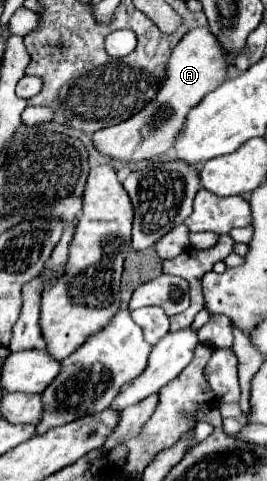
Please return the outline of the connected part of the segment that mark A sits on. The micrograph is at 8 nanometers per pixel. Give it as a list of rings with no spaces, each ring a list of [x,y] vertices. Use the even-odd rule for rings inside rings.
[[[197,27],[189,31],[165,67],[165,79],[157,91],[157,95],[145,105],[137,115],[129,117],[127,121],[95,131],[93,145],[101,155],[113,157],[117,161],[145,161],[167,153],[173,147],[173,135],[181,131],[181,123],[185,115],[201,101],[213,87],[219,87],[223,81],[229,79],[229,61],[225,59],[225,51],[217,47],[217,39],[209,35],[209,27]]]

